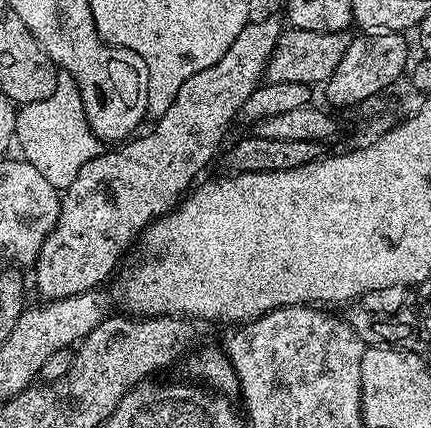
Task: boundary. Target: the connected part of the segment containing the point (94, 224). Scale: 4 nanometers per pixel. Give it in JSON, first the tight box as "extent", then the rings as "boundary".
{"extent":[32,17,284,301],"boundary":[[[266,17],[263,21],[251,20],[244,31],[240,31],[232,47],[224,51],[222,58],[212,63],[212,67],[196,71],[192,79],[187,79],[180,86],[180,91],[176,91],[176,99],[172,99],[172,107],[168,107],[168,111],[164,111],[164,115],[153,122],[154,130],[151,133],[143,137],[135,136],[117,147],[107,148],[110,149],[107,153],[106,150],[100,151],[88,159],[84,167],[80,167],[76,179],[72,179],[72,183],[61,194],[62,206],[56,223],[44,239],[40,255],[32,266],[34,285],[42,296],[39,298],[55,301],[87,293],[89,289],[98,289],[101,281],[117,267],[118,260],[125,255],[134,237],[141,238],[153,221],[178,208],[178,202],[203,176],[201,173],[217,155],[218,148],[220,153],[226,128],[233,123],[234,116],[237,118],[241,114],[248,95],[252,95],[252,91],[263,84],[266,64],[283,32],[284,25],[274,17]]]}

